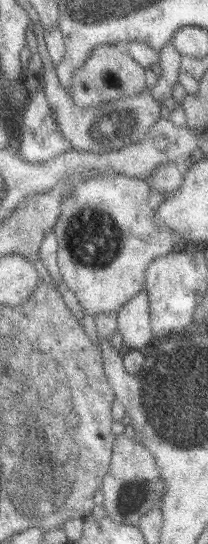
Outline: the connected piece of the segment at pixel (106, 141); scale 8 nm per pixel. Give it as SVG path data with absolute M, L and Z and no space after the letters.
M35 21L32 22L31 28L36 38L36 51L39 53L42 62L41 71L38 75L41 92L52 110L60 135L70 144L71 149L93 153L117 150L125 145L137 142L150 131L151 125L160 118L162 98L157 100L145 88L139 94L131 97L119 97L113 102L103 102L97 106L77 108L66 88L63 88L55 78L54 65L51 64L43 40L43 30Z

